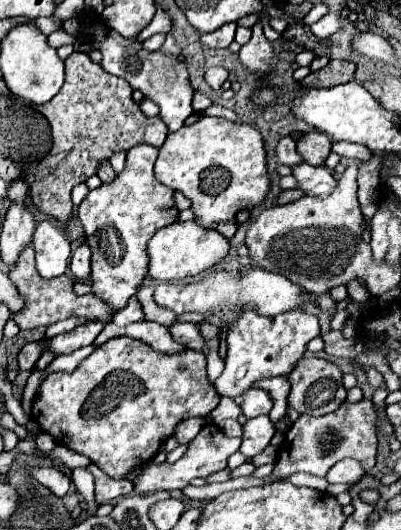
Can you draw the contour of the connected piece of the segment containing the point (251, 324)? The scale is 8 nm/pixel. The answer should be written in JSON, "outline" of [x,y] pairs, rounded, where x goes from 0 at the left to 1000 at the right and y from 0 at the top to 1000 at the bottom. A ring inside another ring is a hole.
{"outline":[[[616,581],[596,592],[591,608],[581,608],[566,623],[566,675],[561,698],[536,717],[536,736],[551,747],[591,751],[641,717],[681,713],[681,709],[716,709],[746,675],[756,675],[766,649],[796,634],[796,604],[761,585],[721,585],[716,592],[696,596],[646,596],[636,581]]]}

